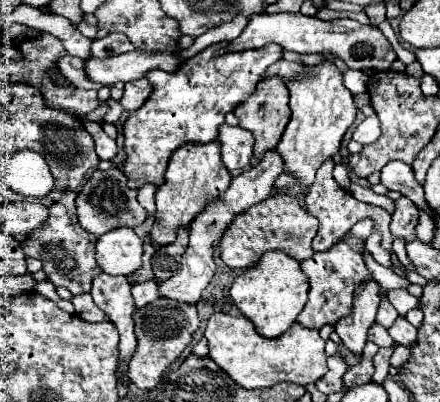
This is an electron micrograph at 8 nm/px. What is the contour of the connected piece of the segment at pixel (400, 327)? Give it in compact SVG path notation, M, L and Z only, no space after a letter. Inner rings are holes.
M398 316L396 322L388 328L388 334L392 336L392 340L396 344L402 344L406 348L412 348L416 344L416 334L418 330L404 318L404 316Z

